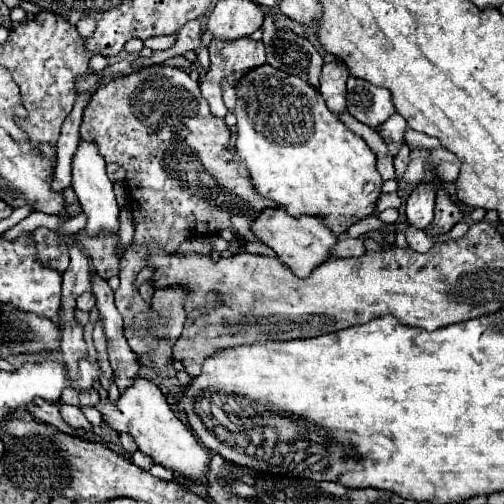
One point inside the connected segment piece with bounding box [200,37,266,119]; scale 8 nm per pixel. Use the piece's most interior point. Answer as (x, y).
(229, 59)

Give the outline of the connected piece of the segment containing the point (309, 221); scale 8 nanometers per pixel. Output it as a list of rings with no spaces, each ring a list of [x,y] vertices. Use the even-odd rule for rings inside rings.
[[[282,207],[266,209],[266,213],[262,213],[258,217],[258,221],[254,221],[254,233],[270,249],[274,249],[278,259],[282,263],[286,263],[298,277],[308,277],[318,265],[322,265],[326,259],[330,259],[332,257],[330,249],[338,243],[338,235],[334,231],[330,231],[322,223],[320,217],[312,217],[312,215],[292,217]]]

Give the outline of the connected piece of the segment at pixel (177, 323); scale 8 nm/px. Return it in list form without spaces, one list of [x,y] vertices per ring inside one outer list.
[[[168,285],[154,291],[152,307],[162,313],[162,329],[158,329],[158,333],[162,337],[170,337],[170,341],[178,339],[182,333],[182,327],[186,321],[184,301],[188,293],[190,291],[180,285]]]

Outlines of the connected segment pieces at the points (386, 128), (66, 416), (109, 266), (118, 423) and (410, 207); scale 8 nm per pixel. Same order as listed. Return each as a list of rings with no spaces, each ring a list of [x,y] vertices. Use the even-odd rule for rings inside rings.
[[[392,115],[388,121],[384,121],[384,125],[380,127],[380,135],[388,147],[388,155],[396,157],[400,145],[404,143],[404,133],[406,133],[406,121],[402,115]]]
[[[60,403],[60,415],[62,419],[68,423],[68,425],[74,425],[76,429],[92,429],[92,425],[86,421],[84,413],[74,407],[74,405],[66,405],[66,403]]]
[[[84,231],[78,233],[78,241],[84,245],[88,251],[96,273],[102,279],[108,279],[112,275],[118,275],[118,261],[120,255],[116,253],[118,237],[116,235],[98,235],[98,237],[88,237]]]
[[[136,377],[134,387],[128,387],[116,403],[100,401],[96,409],[102,413],[104,421],[114,431],[130,433],[144,455],[150,455],[156,463],[164,465],[166,469],[172,469],[174,473],[180,473],[190,483],[206,485],[206,469],[210,465],[208,451],[198,443],[192,431],[174,415],[166,397],[154,383]]]
[[[422,183],[418,185],[406,201],[406,219],[416,229],[428,229],[434,221],[434,199],[436,185]]]

